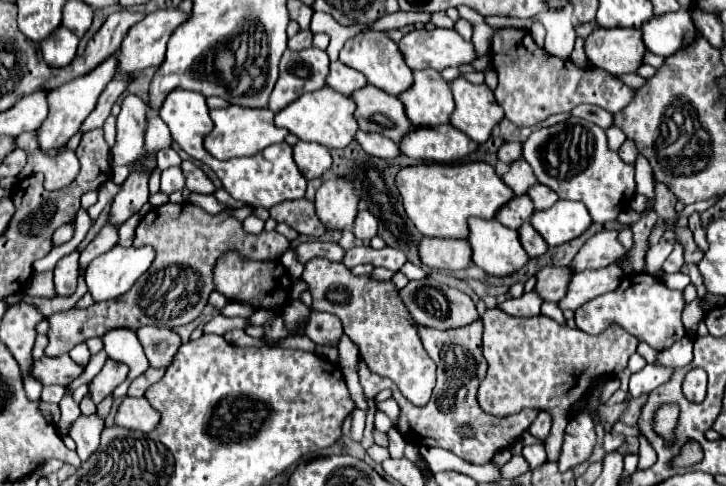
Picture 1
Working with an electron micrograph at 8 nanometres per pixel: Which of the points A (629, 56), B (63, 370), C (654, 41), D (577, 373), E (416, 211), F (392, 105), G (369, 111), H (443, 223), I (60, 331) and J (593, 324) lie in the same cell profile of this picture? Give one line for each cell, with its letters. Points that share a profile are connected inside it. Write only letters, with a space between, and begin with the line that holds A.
A
B
C
D
E H
F G
I
J

